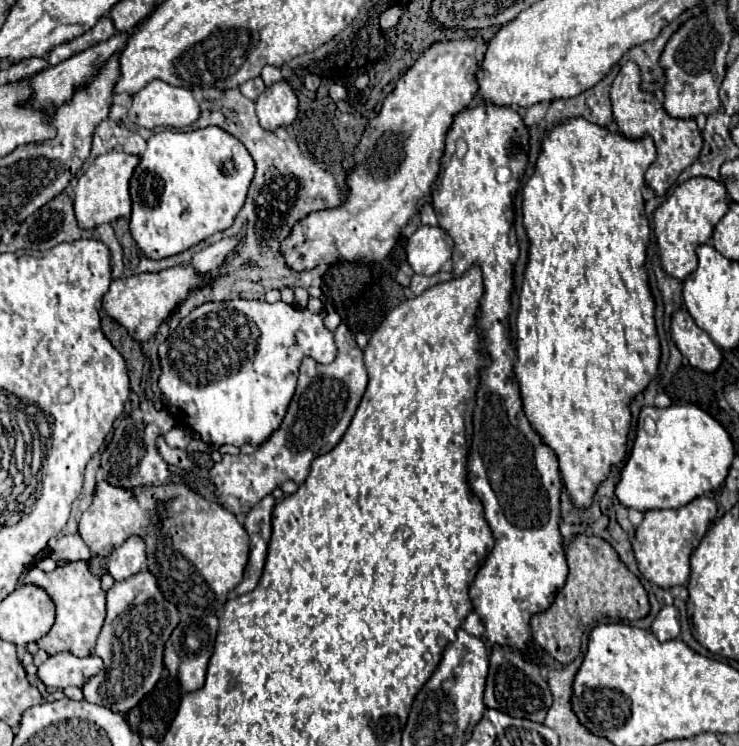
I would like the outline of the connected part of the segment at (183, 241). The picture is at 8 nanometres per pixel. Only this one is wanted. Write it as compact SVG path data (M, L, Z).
M207 126L193 132L155 132L147 140L147 150L141 156L139 166L131 176L131 200L133 212L129 220L131 236L147 258L161 260L175 256L201 240L207 240L215 232L227 230L239 210L245 204L249 184L255 174L255 162L247 148L229 132L219 126Z

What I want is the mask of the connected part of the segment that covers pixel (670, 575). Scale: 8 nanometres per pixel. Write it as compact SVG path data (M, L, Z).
M705 496L695 498L693 502L677 508L677 510L649 510L645 512L645 518L635 534L635 558L639 564L641 574L661 586L661 588L673 588L683 586L689 580L689 556L699 546L701 538L709 530L711 520L717 514L717 502Z

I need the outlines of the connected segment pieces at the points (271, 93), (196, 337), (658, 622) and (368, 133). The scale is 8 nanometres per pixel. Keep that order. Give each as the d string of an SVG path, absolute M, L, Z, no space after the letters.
M279 80L267 86L257 98L257 116L265 130L275 130L277 126L287 126L297 116L299 100L287 80Z
M229 300L229 302L209 302L203 304L199 308L195 308L189 316L185 316L179 326L171 332L171 336L159 344L159 360L161 360L161 374L159 374L159 390L167 400L167 408L173 414L173 418L177 422L183 422L187 428L191 428L193 432L197 432L201 436L203 442L207 444L233 444L233 446L243 446L243 444L253 444L259 446L263 444L281 424L287 406L295 394L295 386L297 386L297 376L299 376L299 364L305 356L311 356L313 360L321 362L321 364L329 364L335 360L335 342L333 342L333 334L325 328L323 320L319 314L309 312L307 308L297 308L293 304L285 304L285 302L275 302L269 304L265 300Z
M663 606L657 618L653 620L651 626L653 634L657 636L659 642L667 642L679 636L681 632L681 622L679 622L679 610L675 606Z
M475 36L475 38L461 38L461 40L443 40L443 42L435 42L435 44L429 46L425 52L421 52L421 56L417 58L417 62L397 80L395 90L393 90L391 94L387 94L387 98L383 100L383 106L381 106L379 114L365 126L365 132L363 132L359 144L355 146L355 152L353 152L355 166L347 172L347 178L345 178L345 180L347 180L347 188L349 188L347 200L345 200L341 206L337 206L337 208L325 208L325 210L317 210L317 212L307 214L307 216L301 218L299 222L295 222L291 234L281 242L281 254L283 254L283 258L285 258L285 262L287 262L287 266L289 266L291 270L295 270L295 272L305 272L305 270L317 268L319 264L333 264L333 262L339 262L339 260L349 260L349 262L353 262L353 260L371 258L371 260L379 262L379 260L383 260L383 258L391 252L391 248L393 248L395 242L397 242L399 232L401 232L403 226L409 222L409 218L417 212L419 200L421 200L421 198L427 198L427 196L431 194L431 190L433 190L433 182L435 182L437 176L439 176L441 156L443 156L443 150L445 150L445 132L449 130L449 124L453 122L453 116L455 116L457 112L461 112L463 108L467 108L469 102L473 100L473 96L475 96L477 90L479 90L479 84L477 84L475 74L477 74L477 70L479 70L479 66L481 66L481 60L483 60L483 56L485 56L485 50L487 50L487 42L485 42L481 36Z

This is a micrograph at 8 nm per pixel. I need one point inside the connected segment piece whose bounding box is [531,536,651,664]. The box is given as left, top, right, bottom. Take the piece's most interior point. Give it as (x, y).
(599, 585)

